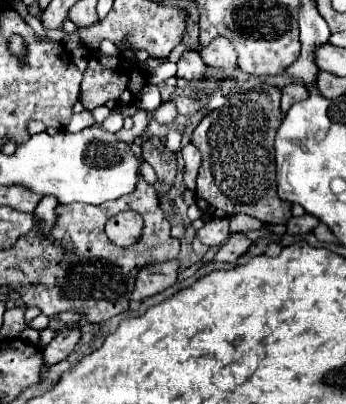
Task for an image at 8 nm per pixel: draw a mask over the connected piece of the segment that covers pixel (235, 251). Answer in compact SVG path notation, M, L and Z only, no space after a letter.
M230 233L230 237L226 239L226 243L218 249L214 261L236 261L242 253L246 253L246 249L250 247L250 239L244 233Z

